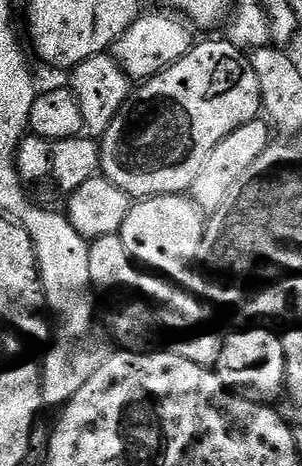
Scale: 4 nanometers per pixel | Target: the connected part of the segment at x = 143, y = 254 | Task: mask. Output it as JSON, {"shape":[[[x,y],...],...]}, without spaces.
{"shape":[[[187,194],[154,195],[151,199],[133,202],[118,234],[137,264],[153,272],[176,277],[187,263],[188,266],[195,264],[205,222],[205,212]]]}

